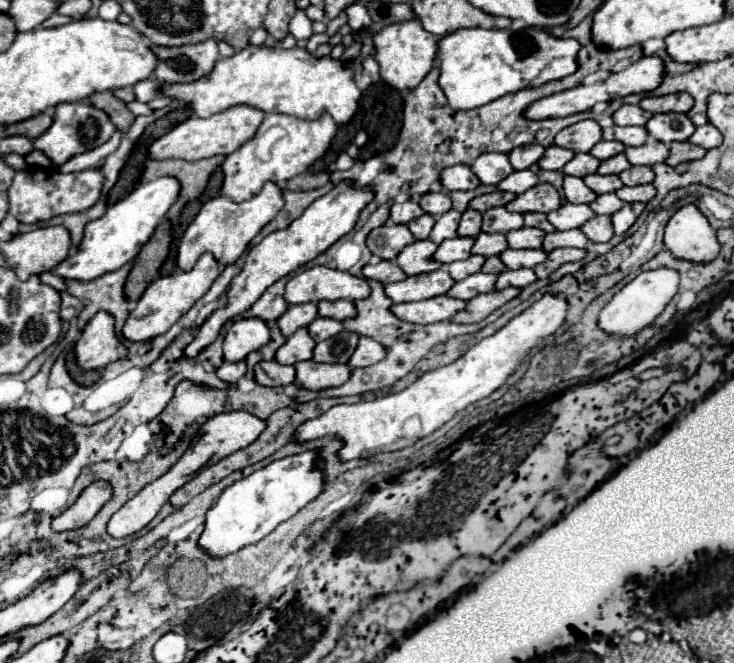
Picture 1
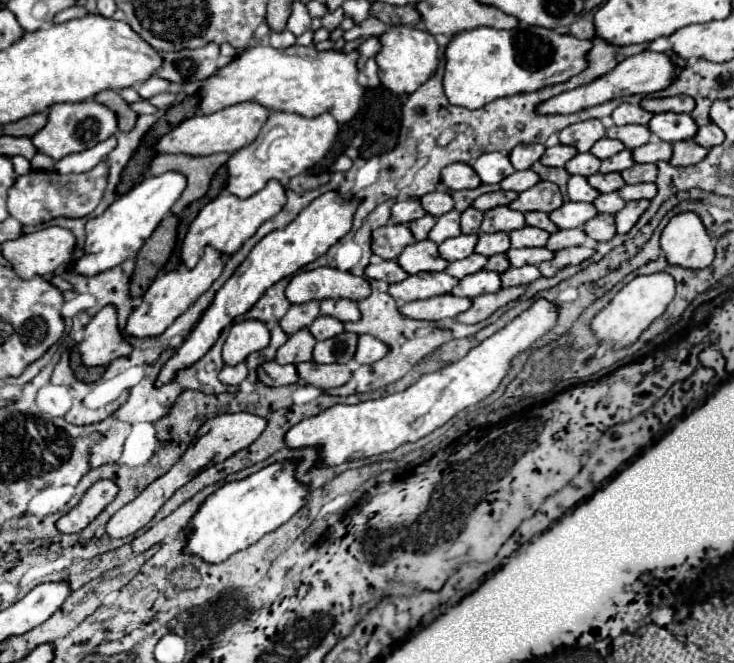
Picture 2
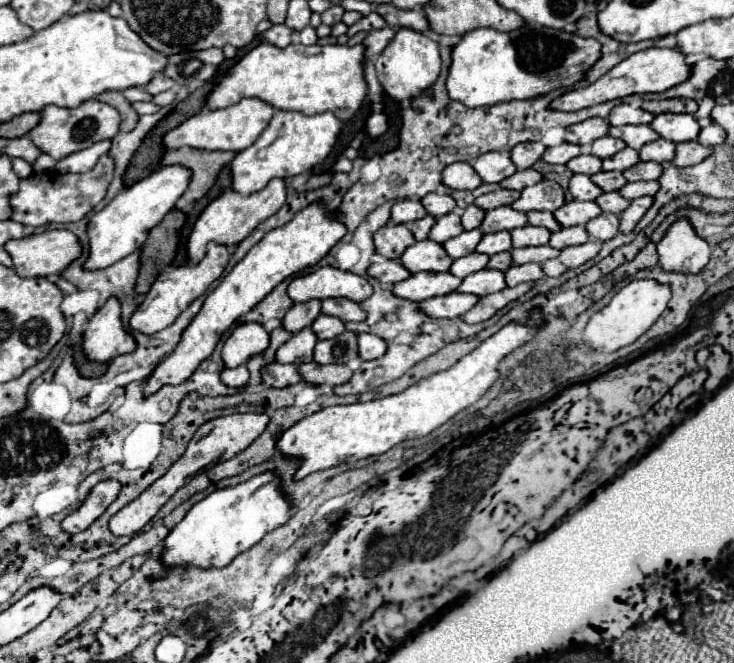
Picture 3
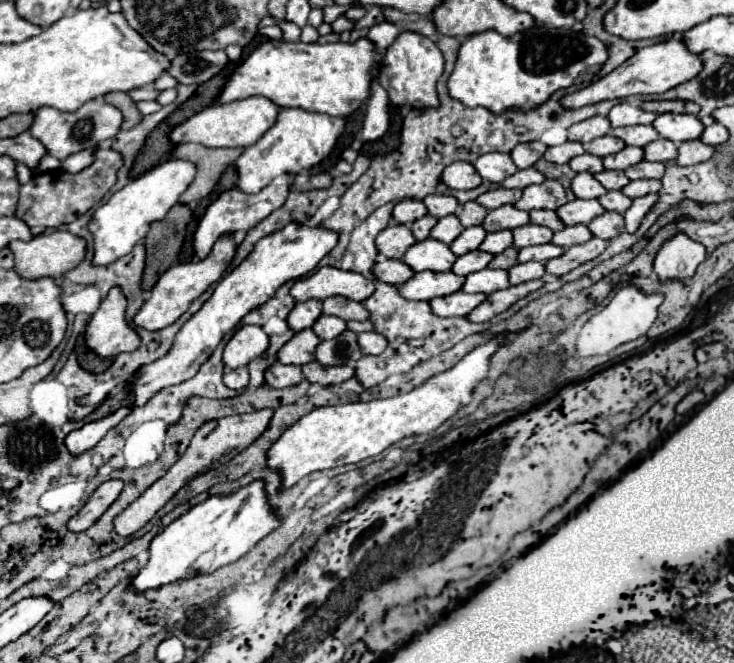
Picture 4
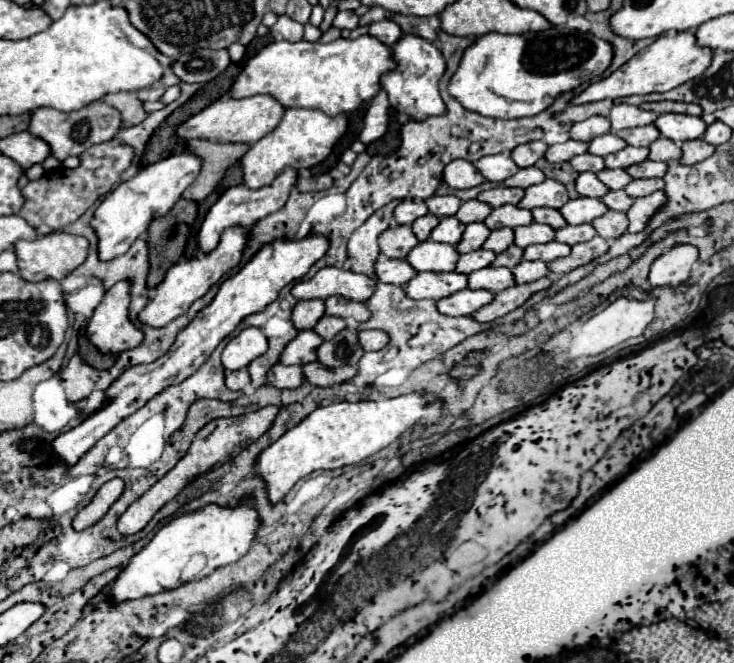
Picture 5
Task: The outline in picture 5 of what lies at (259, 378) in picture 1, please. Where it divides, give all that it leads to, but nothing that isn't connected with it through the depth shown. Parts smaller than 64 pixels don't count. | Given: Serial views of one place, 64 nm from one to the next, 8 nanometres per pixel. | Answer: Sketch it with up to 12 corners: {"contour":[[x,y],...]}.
{"contour":[[274,364],[268,384],[298,388],[304,382],[300,366]]}

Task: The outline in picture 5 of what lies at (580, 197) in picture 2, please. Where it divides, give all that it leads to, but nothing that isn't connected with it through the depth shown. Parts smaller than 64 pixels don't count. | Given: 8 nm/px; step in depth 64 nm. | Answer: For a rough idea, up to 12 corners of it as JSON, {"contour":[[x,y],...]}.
{"contour":[[594,172],[576,178],[576,192],[588,198],[602,198],[608,188]]}

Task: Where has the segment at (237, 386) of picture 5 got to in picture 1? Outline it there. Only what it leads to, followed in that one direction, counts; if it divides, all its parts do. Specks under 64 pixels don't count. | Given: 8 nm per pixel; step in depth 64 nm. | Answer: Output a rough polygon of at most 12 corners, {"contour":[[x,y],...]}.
{"contour":[[224,362],[216,370],[218,378],[236,384],[244,376],[246,362]]}

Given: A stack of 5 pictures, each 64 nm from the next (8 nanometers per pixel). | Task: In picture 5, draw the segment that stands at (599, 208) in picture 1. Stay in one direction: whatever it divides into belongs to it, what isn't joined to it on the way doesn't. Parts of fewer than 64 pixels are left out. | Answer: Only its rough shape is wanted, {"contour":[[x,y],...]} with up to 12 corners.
{"contour":[[624,190],[600,198],[610,210],[626,212],[632,198]]}

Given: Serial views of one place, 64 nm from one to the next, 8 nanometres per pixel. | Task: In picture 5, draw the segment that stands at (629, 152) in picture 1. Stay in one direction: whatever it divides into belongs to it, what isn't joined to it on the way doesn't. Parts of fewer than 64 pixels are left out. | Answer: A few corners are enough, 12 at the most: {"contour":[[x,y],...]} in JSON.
{"contour":[[668,138],[648,146],[650,160],[678,160],[682,150]]}

